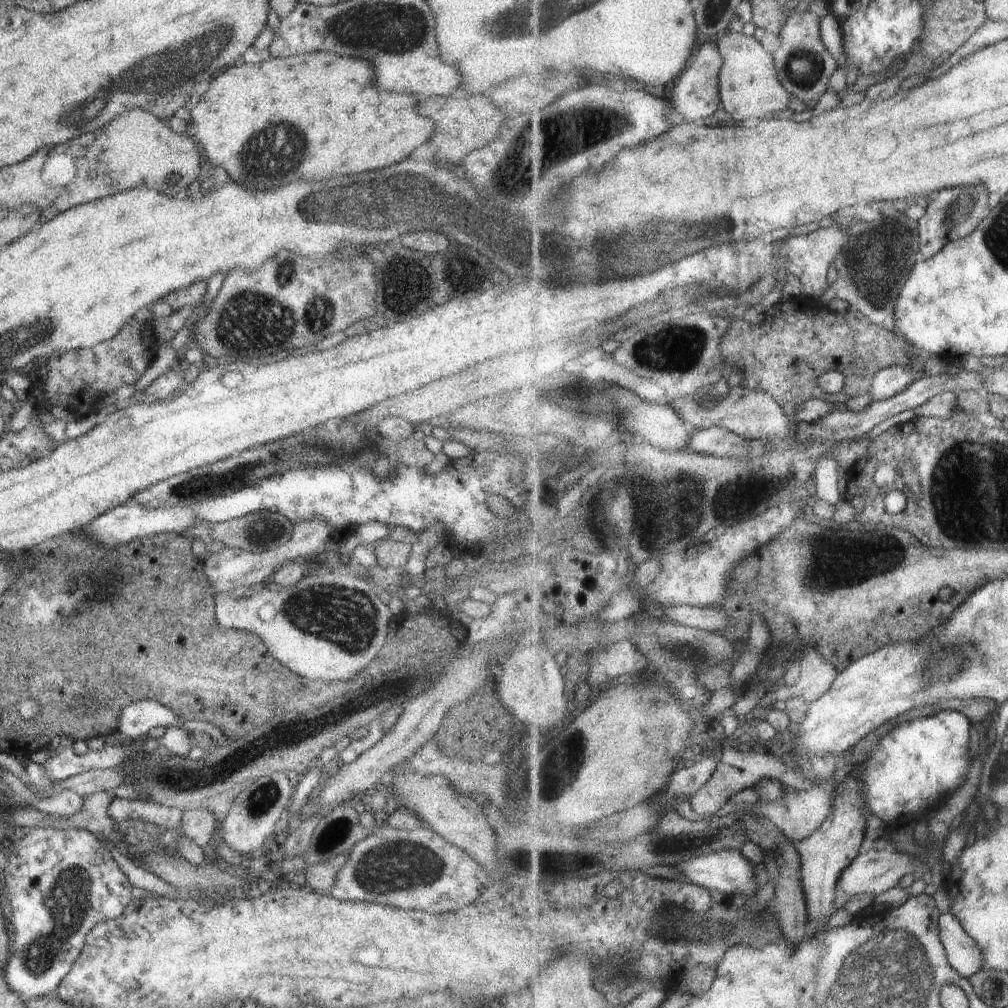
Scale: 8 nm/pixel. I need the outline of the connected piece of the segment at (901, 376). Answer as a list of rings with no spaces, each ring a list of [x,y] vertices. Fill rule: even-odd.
[[[895,365],[884,368],[873,379],[872,391],[868,395],[871,395],[874,401],[892,399],[909,389],[914,382],[910,367]]]

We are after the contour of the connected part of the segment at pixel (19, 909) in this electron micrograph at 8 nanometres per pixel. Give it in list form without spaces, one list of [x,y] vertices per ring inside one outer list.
[[[33,828],[15,837],[15,843],[9,850],[10,858],[8,858],[8,864],[4,868],[4,884],[6,884],[6,890],[8,890],[8,902],[10,902],[10,908],[12,913],[8,916],[8,921],[14,926],[14,936],[12,936],[12,942],[10,942],[10,956],[8,956],[8,962],[4,966],[4,980],[8,984],[10,990],[14,990],[16,994],[20,994],[20,998],[24,996],[36,996],[44,997],[49,994],[55,993],[55,988],[62,985],[63,978],[70,972],[74,960],[78,958],[82,947],[84,946],[85,936],[96,926],[96,924],[104,922],[105,920],[112,920],[117,916],[120,916],[126,910],[126,906],[129,906],[130,901],[133,899],[132,887],[128,877],[114,860],[110,848],[106,848],[98,838],[96,838],[88,830],[80,830],[79,828],[66,828],[62,829],[43,829]]]

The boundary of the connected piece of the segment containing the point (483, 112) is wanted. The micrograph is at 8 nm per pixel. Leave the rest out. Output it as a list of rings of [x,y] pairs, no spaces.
[[[458,94],[447,95],[448,98],[426,98],[418,104],[416,112],[424,118],[429,118],[434,123],[434,132],[427,141],[432,146],[438,146],[436,156],[440,162],[460,162],[468,152],[474,148],[482,148],[492,142],[500,130],[506,115],[500,112],[492,102],[484,96],[464,96],[458,98]]]

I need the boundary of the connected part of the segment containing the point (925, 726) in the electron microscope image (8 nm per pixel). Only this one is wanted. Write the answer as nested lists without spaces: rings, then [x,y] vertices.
[[[937,710],[933,716],[921,716],[900,724],[898,730],[882,738],[880,744],[873,750],[872,756],[864,764],[856,766],[866,792],[866,804],[876,815],[882,816],[888,822],[896,822],[904,816],[912,818],[914,814],[922,814],[930,808],[932,802],[940,802],[942,796],[954,792],[962,782],[969,779],[973,765],[973,754],[970,750],[970,719],[962,712]]]

